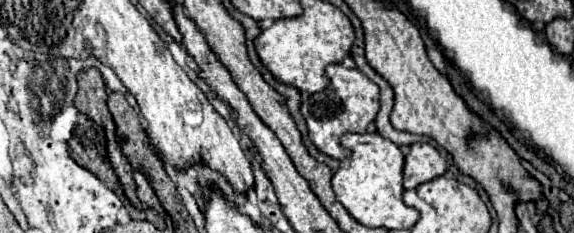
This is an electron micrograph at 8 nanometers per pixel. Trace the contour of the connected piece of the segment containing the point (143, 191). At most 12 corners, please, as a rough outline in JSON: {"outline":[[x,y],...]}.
{"outline":[[135,172],[137,196],[145,208],[157,206],[149,180]]}

